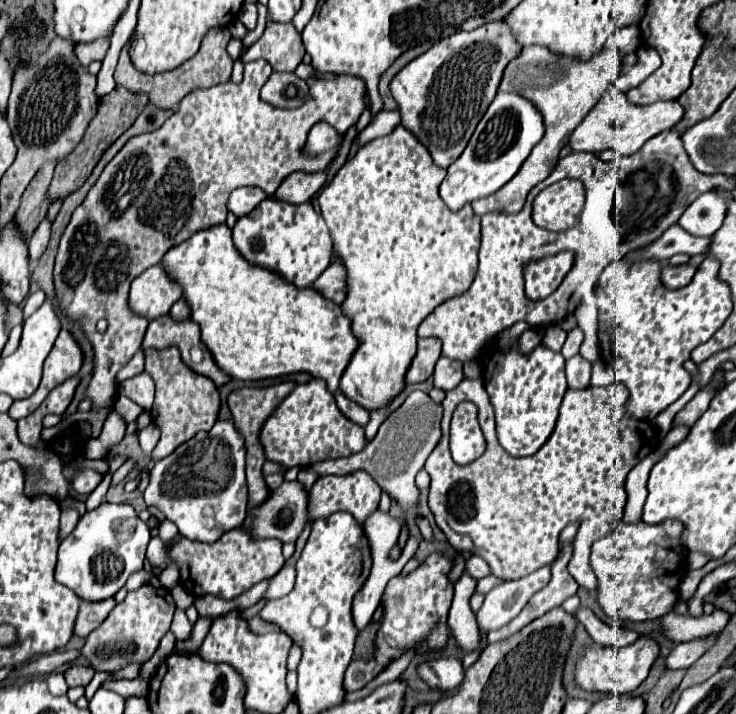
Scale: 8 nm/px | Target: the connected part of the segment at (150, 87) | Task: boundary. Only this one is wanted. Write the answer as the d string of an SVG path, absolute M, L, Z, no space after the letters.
M228 27L210 29L206 33L206 37L202 39L198 53L190 61L186 61L186 65L180 65L178 69L174 69L170 73L160 73L160 75L154 75L154 77L150 77L146 73L138 73L138 69L134 69L134 63L130 61L130 55L128 55L128 47L130 47L130 43L128 43L120 53L120 61L118 61L116 67L116 83L124 85L126 89L130 89L134 93L146 93L150 97L150 103L154 103L160 109L176 109L176 97L178 97L178 103L180 103L182 97L186 97L186 93L190 93L192 89L214 87L218 83L230 81L232 63L234 63L234 59L226 53L226 45L228 45L230 39L232 37L230 37Z

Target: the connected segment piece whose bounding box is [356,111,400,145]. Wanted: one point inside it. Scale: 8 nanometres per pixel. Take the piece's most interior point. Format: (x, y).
(385, 121)

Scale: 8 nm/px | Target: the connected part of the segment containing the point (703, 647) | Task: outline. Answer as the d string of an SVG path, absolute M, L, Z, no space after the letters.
M708 637L706 641L690 641L690 643L680 643L676 645L670 655L664 659L664 667L670 669L670 671L676 671L676 669L688 669L690 665L696 663L698 657L702 657L710 645L714 643L716 639L714 637Z

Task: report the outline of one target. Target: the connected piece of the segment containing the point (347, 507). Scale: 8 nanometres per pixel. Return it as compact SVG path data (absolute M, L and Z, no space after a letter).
M362 471L344 475L344 477L336 477L336 475L328 475L328 477L320 477L310 493L310 517L312 519L320 519L320 517L328 517L334 511L348 511L354 515L354 519L358 519L358 523L364 523L364 519L378 509L378 501L380 501L380 487L378 483Z

